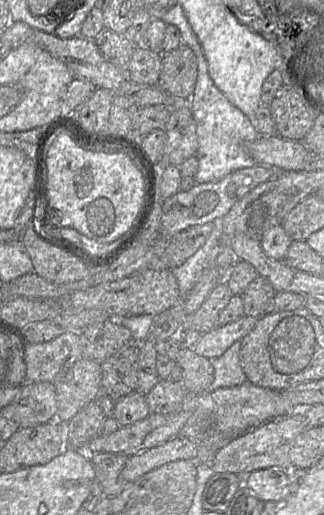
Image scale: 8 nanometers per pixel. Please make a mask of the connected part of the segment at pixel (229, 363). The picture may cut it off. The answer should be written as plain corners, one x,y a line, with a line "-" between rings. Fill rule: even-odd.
236,341
220,357
209,359
214,367
214,379
208,391
238,386
247,380
240,365
240,349
241,342

